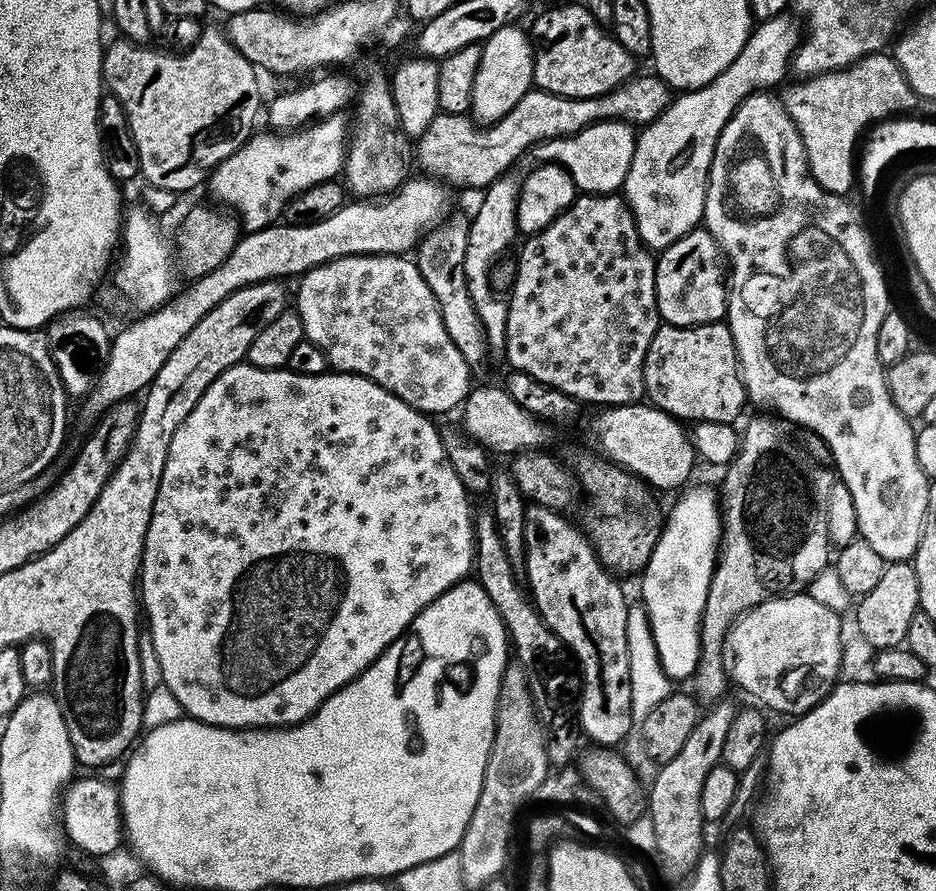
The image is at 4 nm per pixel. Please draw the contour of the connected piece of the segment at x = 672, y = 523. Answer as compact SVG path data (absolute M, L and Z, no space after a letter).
M691 488L683 495L685 502L692 504L692 512L676 512L665 519L648 565L639 577L639 599L648 614L660 665L673 682L687 676L689 679L700 660L700 619L716 569L722 535L722 508L717 493L708 488Z

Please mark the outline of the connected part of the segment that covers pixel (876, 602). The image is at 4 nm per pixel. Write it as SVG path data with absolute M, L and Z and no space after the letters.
M906 560L889 563L878 586L859 597L857 604L860 605L856 608L856 628L872 650L901 647L914 614L920 611L920 591L915 567Z

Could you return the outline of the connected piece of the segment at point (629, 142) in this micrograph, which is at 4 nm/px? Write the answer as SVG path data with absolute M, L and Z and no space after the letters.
M600 120L569 136L543 140L532 147L530 156L536 164L558 164L566 169L581 193L616 194L623 189L624 179L630 170L637 135L637 129L623 120Z

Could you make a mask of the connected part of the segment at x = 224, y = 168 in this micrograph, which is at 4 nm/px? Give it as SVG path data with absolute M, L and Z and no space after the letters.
M335 112L306 128L267 130L268 132L253 135L247 144L230 154L230 158L226 158L212 171L210 185L212 184L213 190L216 191L215 199L238 213L243 227L248 232L257 232L259 228L277 223L283 217L288 203L322 182L337 179L345 171L345 155L350 143L350 120L346 117L344 112Z

